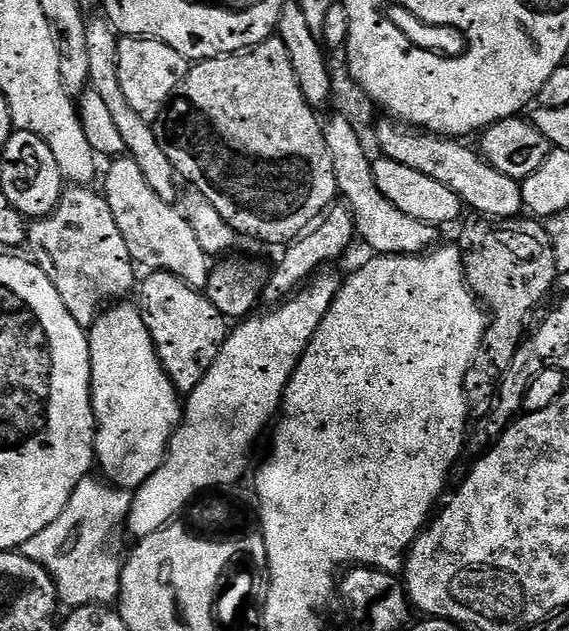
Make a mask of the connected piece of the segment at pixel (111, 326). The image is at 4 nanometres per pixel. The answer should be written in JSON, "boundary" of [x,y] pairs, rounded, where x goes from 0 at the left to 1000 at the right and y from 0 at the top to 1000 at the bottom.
{"boundary":[[[214,475],[181,490],[163,517],[156,518],[158,537],[158,629],[165,640],[165,724],[179,737],[178,750],[202,770],[230,780],[253,769],[260,754],[281,742],[292,727],[299,697],[313,680],[323,655],[316,626],[306,616],[302,602],[288,590],[271,550],[267,532],[253,513],[241,483],[227,485]]]}

